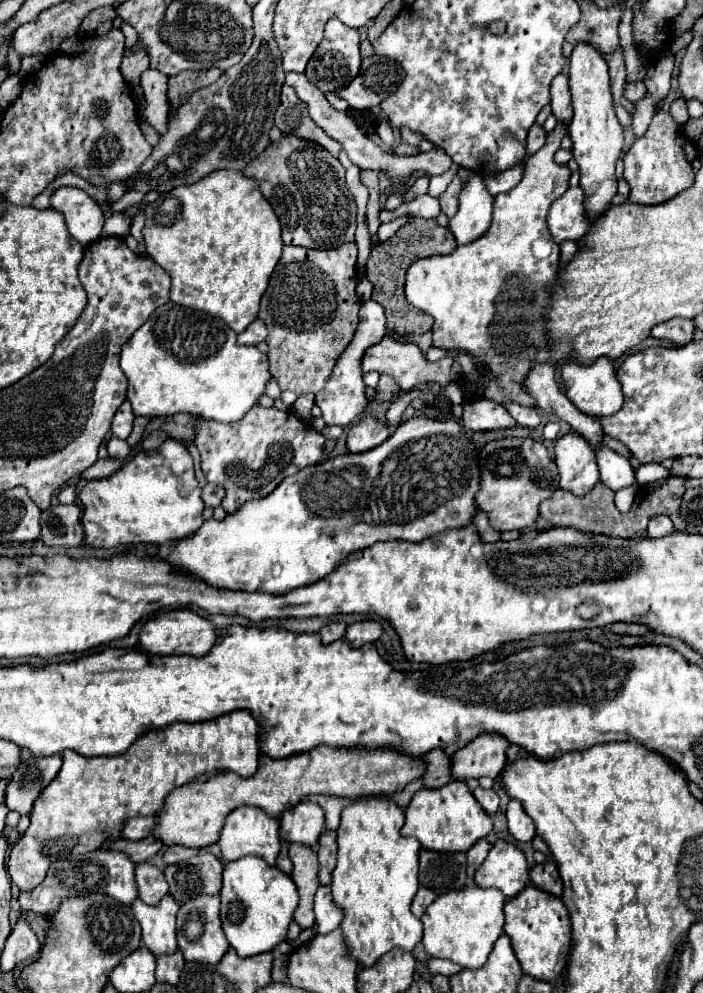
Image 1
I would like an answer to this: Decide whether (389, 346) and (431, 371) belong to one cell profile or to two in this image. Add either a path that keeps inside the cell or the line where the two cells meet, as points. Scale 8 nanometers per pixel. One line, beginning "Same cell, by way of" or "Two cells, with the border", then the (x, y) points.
Same cell, by way of (410, 354)

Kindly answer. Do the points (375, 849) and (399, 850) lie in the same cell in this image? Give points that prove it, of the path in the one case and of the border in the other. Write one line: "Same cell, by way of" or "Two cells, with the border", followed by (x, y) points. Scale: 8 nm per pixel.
Same cell, by way of (387, 847)

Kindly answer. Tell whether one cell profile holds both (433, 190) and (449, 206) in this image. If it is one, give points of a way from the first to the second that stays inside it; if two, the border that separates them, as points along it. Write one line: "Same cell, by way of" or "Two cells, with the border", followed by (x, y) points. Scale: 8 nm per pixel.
Two cells, with the border (439, 198), (446, 191), (448, 184), (452, 182), (452, 180), (455, 178), (455, 175), (457, 175)

